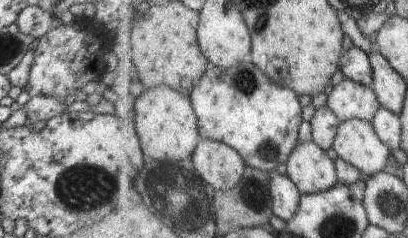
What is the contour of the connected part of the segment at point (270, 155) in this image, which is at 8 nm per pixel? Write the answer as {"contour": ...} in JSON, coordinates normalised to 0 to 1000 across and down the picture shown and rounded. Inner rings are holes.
{"contour":[[[615,248],[598,252],[593,265],[566,286],[525,273],[510,303],[505,303],[495,349],[475,382],[471,382],[468,403],[485,483],[493,492],[495,567],[502,580],[554,597],[556,605],[574,613],[581,630],[588,630],[596,643],[603,668],[608,668],[610,697],[618,693],[625,706],[657,714],[669,727],[676,710],[681,710],[681,702],[686,702],[686,693],[691,693],[691,685],[708,685],[718,643],[725,634],[725,622],[738,605],[735,542],[740,542],[740,517],[750,508],[750,500],[745,500],[745,433],[740,433],[740,408],[735,408],[735,395],[721,370],[694,361],[686,345],[674,349],[662,328],[662,315],[657,315],[657,307],[652,307],[627,261]]]}

